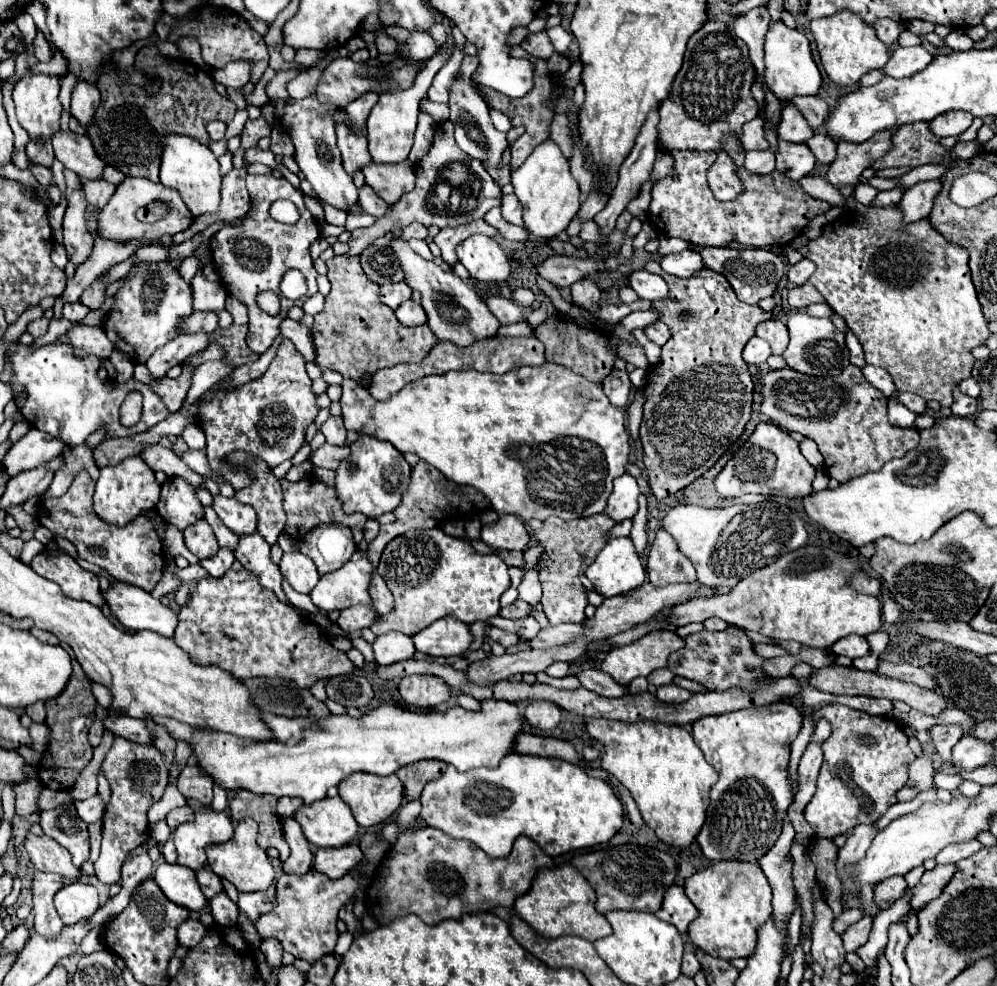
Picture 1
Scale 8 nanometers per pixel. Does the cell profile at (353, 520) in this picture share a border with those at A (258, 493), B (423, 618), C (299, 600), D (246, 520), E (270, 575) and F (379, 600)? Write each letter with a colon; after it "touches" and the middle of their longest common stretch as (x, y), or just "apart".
A: touches (283, 505)
B: apart
C: apart
D: apart
E: apart
F: apart

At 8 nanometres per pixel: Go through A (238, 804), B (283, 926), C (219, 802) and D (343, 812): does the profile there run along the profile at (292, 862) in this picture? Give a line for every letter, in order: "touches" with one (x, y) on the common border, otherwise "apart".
A: touches (285, 840)
B: touches (298, 873)
C: apart
D: touches (301, 829)

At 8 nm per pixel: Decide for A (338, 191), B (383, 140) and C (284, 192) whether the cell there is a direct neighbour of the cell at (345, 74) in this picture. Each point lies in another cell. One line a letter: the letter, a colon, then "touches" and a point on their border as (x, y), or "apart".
A: touches (327, 101)
B: touches (410, 86)
C: apart

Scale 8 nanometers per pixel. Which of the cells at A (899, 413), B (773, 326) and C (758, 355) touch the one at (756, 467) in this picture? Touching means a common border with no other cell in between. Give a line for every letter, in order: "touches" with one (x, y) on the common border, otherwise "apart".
A: apart
B: apart
C: apart

